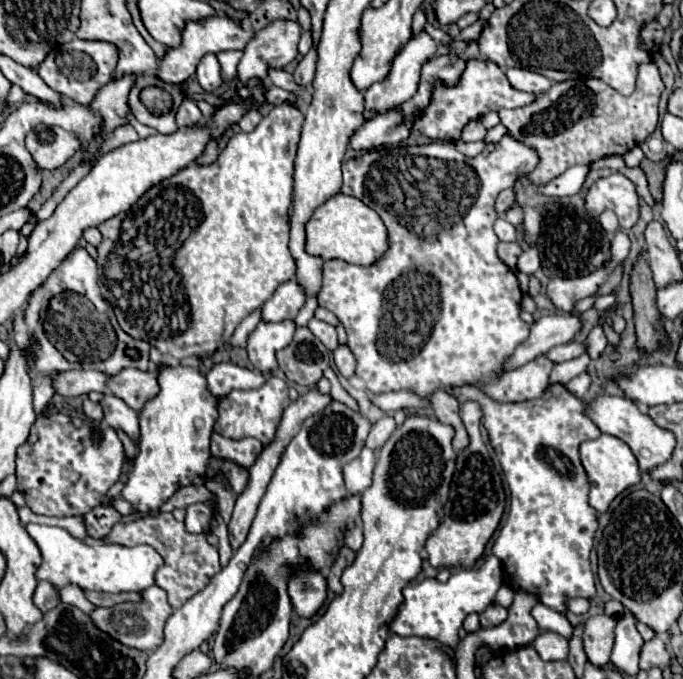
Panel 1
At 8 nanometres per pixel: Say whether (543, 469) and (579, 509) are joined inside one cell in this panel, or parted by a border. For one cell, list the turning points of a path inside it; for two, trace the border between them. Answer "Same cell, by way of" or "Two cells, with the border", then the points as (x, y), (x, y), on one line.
Same cell, by way of (557, 491)

